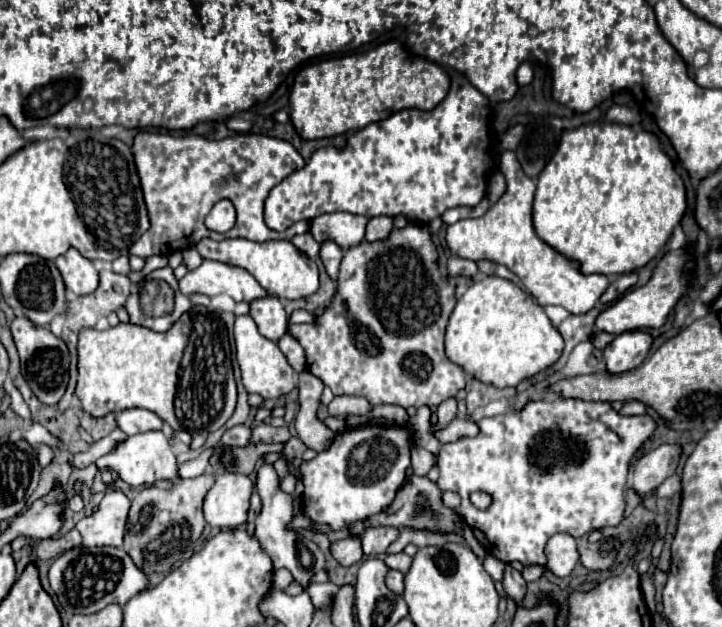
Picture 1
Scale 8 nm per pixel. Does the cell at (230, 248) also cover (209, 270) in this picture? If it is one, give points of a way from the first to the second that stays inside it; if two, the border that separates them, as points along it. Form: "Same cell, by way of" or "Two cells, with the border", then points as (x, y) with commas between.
Two cells, with the border (204, 259), (221, 261), (222, 263), (246, 269), (269, 294)

